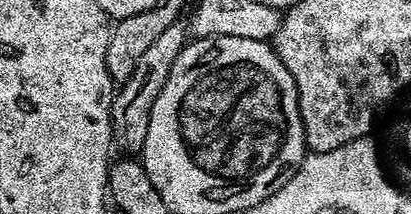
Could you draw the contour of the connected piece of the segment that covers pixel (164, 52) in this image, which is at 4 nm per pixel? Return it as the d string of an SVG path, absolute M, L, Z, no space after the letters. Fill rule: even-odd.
M182 19L174 20L161 35L141 54L137 66L133 66L133 74L125 83L118 85L115 100L111 103L111 139L114 147L123 154L142 153L145 146L145 134L149 134L149 114L153 110L153 102L157 102L157 94L161 94L161 86L165 86L165 78L169 78L169 70L173 70L173 62L177 62L177 54L189 42L189 28Z

